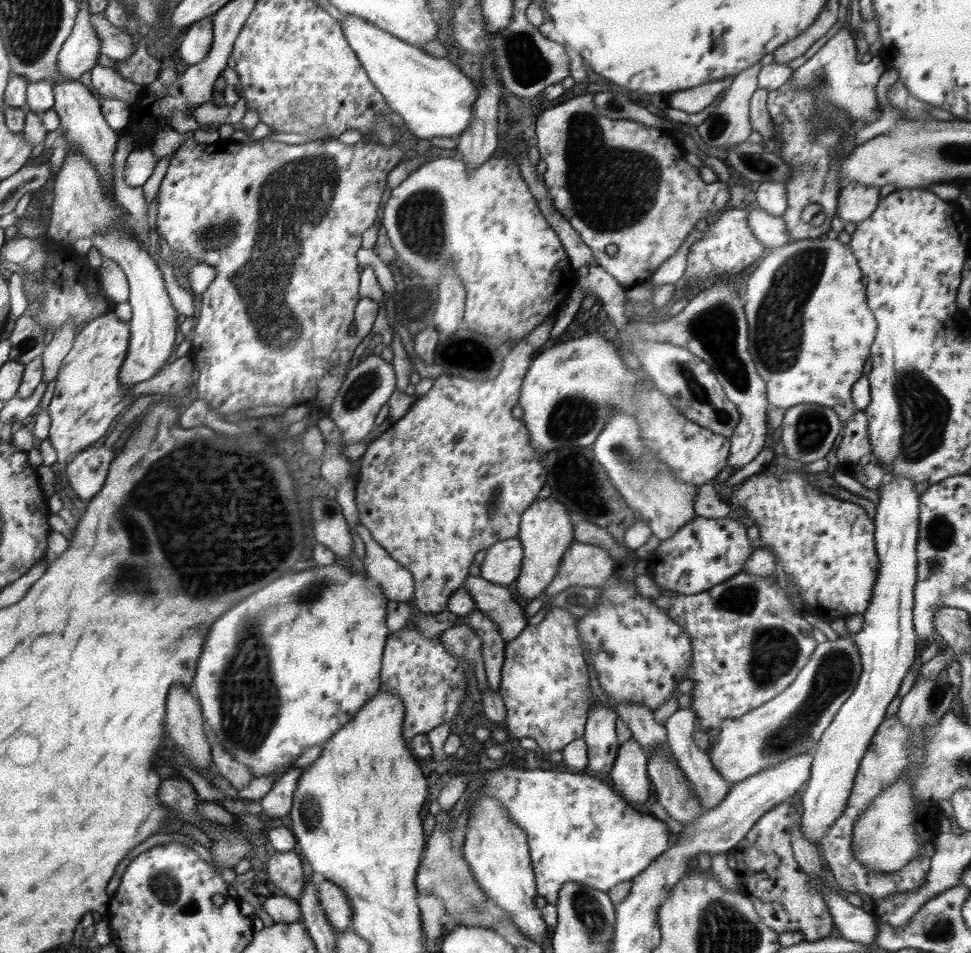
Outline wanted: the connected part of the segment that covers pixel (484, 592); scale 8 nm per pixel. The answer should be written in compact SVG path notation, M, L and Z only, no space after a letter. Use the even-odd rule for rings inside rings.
M468 575L464 579L465 590L468 590L476 609L497 627L504 644L516 638L526 626L528 617L518 597L507 587L492 584L484 578Z

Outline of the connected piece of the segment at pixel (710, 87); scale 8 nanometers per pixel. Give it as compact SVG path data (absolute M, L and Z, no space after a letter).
M728 77L724 78L724 80L708 82L708 84L703 84L702 86L678 90L669 95L672 96L668 100L670 102L669 107L688 112L688 114L702 112L704 108L716 99L718 93L726 90L730 86L732 79L733 77Z

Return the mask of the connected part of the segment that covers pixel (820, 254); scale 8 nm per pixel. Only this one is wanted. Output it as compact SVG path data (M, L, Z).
M826 237L811 238L786 243L778 247L760 260L758 267L748 278L746 282L746 293L744 293L744 314L748 320L748 355L756 368L756 373L762 378L765 385L765 398L770 405L785 411L796 404L820 404L824 408L829 408L835 413L841 425L848 423L857 412L856 405L851 396L852 386L862 377L862 372L866 359L871 352L871 344L876 336L877 322L867 305L866 286L862 284L862 271L858 266L857 258L852 254L852 248L848 244L842 244L838 239Z

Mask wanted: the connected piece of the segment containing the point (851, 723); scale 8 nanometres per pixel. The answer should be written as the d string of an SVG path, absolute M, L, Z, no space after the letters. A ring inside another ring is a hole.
M892 478L893 482L878 488L880 501L873 520L876 554L880 569L872 587L870 603L864 611L864 625L854 640L860 651L861 675L853 694L838 709L815 747L808 787L802 796L803 814L799 826L815 843L846 809L856 769L871 746L872 737L884 721L888 704L894 700L902 679L916 660L918 636L913 623L914 588L917 580L917 554L920 523L919 494L908 478Z

